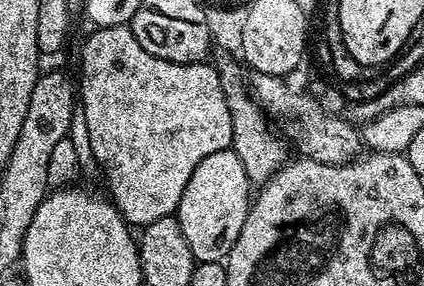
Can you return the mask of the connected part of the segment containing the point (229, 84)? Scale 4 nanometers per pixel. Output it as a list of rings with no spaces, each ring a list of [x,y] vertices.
[[[222,56],[222,59],[216,62],[222,91],[228,100],[228,112],[232,116],[232,136],[234,137],[232,148],[236,156],[240,156],[240,164],[244,164],[244,172],[248,172],[251,183],[264,184],[277,170],[281,170],[286,165],[288,146],[275,133],[266,114],[248,93],[247,79],[244,76],[242,79],[242,70],[233,60],[233,57]]]

